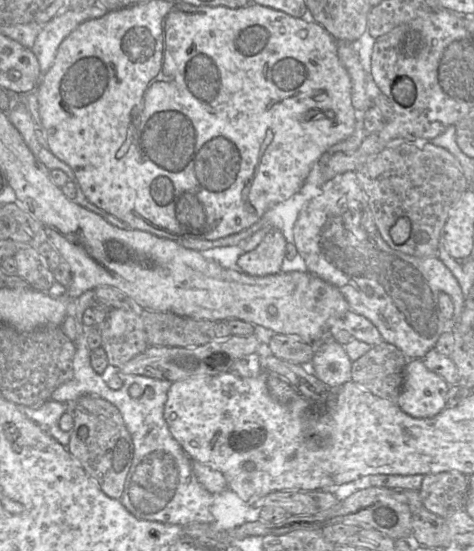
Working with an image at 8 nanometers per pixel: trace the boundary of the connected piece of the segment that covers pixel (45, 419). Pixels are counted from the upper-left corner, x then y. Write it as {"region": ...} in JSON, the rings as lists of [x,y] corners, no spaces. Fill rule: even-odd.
{"region":[[[49,399],[39,408],[31,408],[20,404],[17,404],[17,408],[34,423],[46,426],[48,432],[62,446],[65,448],[68,446],[71,433],[63,431],[59,427],[59,420],[67,412],[68,404]]]}

